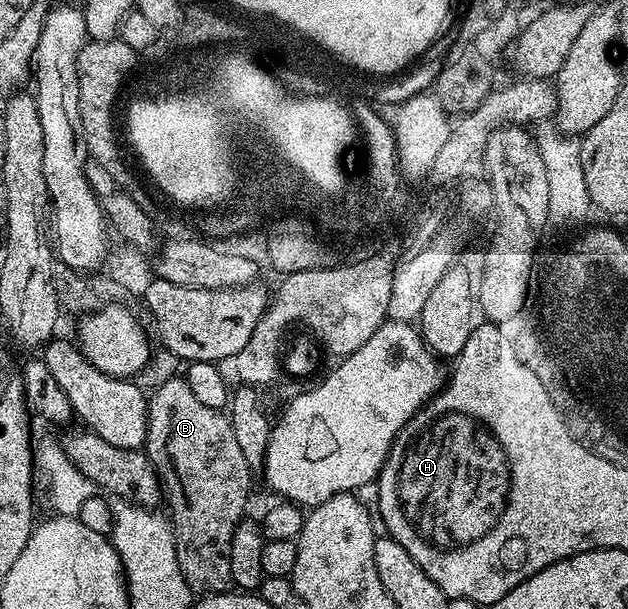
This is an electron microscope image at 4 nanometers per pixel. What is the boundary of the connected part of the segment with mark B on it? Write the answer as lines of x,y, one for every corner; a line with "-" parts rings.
175,378
164,382
164,386
153,389
148,396
144,451
162,483
165,503
170,503
168,516
174,529
176,558
191,593
231,591
234,579
230,547
235,530
247,515
246,503
250,500
252,469
240,451
240,442
236,442
236,430
232,430
229,415
212,406
203,406
193,396
186,379

